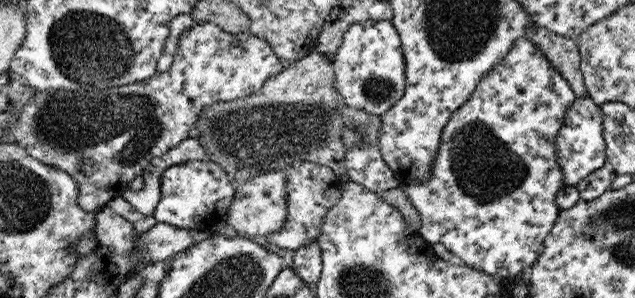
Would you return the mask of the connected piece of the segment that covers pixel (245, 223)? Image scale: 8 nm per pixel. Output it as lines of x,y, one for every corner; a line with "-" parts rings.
285,169
269,170
259,176
253,176
247,182
237,180
234,202
228,210
226,221
235,227
235,231
242,236
267,236
282,230
287,221
287,174

